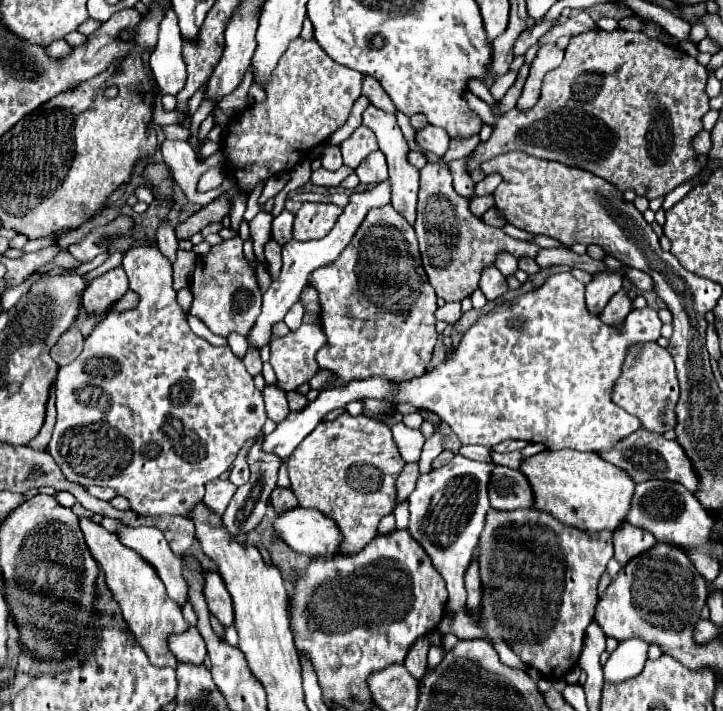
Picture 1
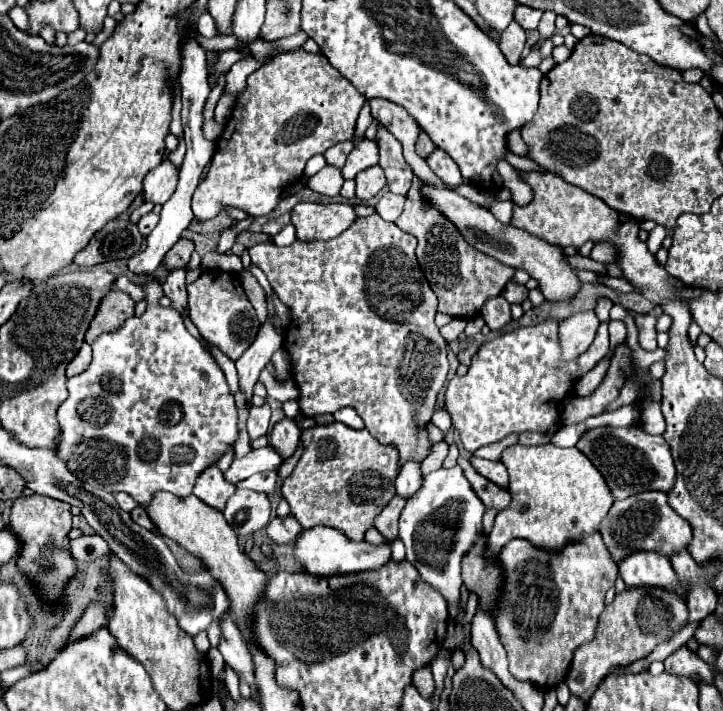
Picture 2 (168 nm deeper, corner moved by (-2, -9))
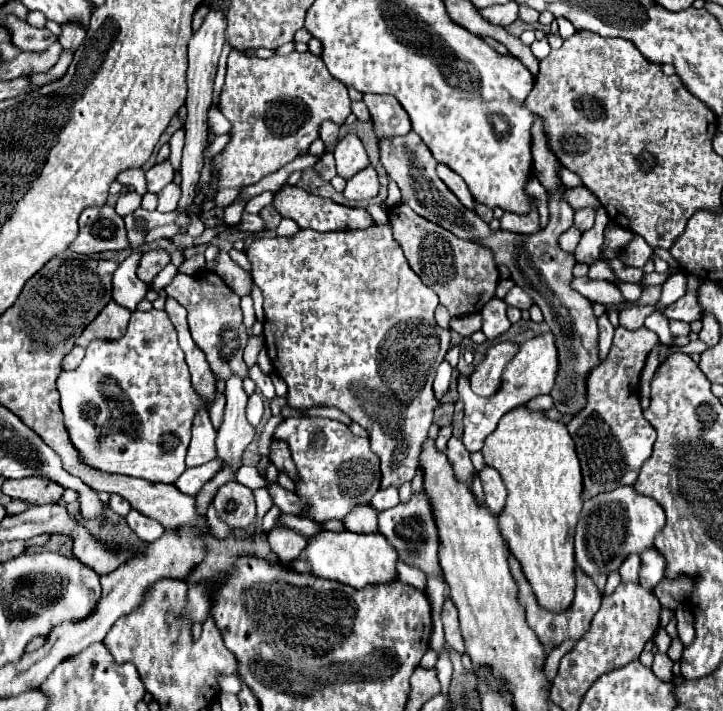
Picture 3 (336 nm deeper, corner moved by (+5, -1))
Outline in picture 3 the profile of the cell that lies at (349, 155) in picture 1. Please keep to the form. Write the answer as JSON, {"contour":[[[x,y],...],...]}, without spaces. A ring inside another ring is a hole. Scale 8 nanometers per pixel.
{"contour":[[[355,133],[345,135],[335,145],[333,153],[335,153],[335,163],[337,163],[337,175],[341,175],[343,179],[353,177],[357,171],[361,171],[369,165],[369,157],[365,153],[365,147]]]}

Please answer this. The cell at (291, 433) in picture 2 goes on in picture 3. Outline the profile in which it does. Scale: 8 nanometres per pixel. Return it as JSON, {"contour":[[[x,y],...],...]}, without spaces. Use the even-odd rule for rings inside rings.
{"contour":[[[271,439],[271,445],[269,445],[269,459],[273,461],[273,465],[279,469],[279,471],[285,471],[291,479],[295,479],[295,465],[291,461],[291,455],[289,455],[289,447],[285,441],[281,439]]]}

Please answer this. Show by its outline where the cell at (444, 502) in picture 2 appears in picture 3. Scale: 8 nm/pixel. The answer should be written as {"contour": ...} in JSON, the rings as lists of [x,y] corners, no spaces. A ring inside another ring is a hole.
{"contour":[[[421,489],[419,493],[413,493],[407,503],[399,503],[397,507],[391,507],[389,511],[381,511],[381,515],[379,515],[379,531],[381,531],[381,535],[385,535],[389,539],[389,543],[393,543],[399,557],[409,567],[415,567],[415,569],[423,571],[429,577],[443,579],[441,565],[439,565],[441,541],[439,541],[437,523],[433,519],[431,499],[425,493],[425,489]]]}

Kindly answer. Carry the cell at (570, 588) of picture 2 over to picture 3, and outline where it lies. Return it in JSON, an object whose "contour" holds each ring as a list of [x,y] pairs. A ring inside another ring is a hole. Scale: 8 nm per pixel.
{"contour":[[[509,553],[509,567],[511,567],[511,575],[513,575],[513,579],[517,581],[517,587],[519,587],[519,601],[521,601],[521,605],[525,607],[527,623],[529,623],[529,627],[537,633],[539,641],[543,643],[545,655],[549,655],[549,653],[551,653],[557,645],[561,645],[565,639],[579,641],[581,635],[589,633],[593,615],[599,611],[599,605],[601,605],[601,593],[599,593],[597,585],[593,583],[593,579],[591,579],[589,575],[585,575],[585,571],[579,569],[579,565],[575,565],[575,579],[577,579],[575,599],[573,599],[571,607],[565,609],[565,611],[561,611],[561,613],[549,611],[549,609],[545,609],[545,607],[541,607],[541,605],[537,603],[537,597],[533,595],[533,589],[529,587],[529,581],[525,579],[525,573],[521,571],[521,563],[517,563],[517,559],[513,557],[513,553]]]}

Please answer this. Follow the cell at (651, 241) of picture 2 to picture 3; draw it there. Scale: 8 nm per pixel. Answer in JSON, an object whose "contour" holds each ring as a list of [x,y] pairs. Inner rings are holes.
{"contour":[[[635,233],[631,243],[627,245],[627,251],[629,251],[629,261],[625,261],[625,265],[631,265],[631,267],[643,267],[647,259],[653,255],[653,249],[649,247],[649,243],[645,243],[645,239],[641,239],[641,235],[635,235]]]}

